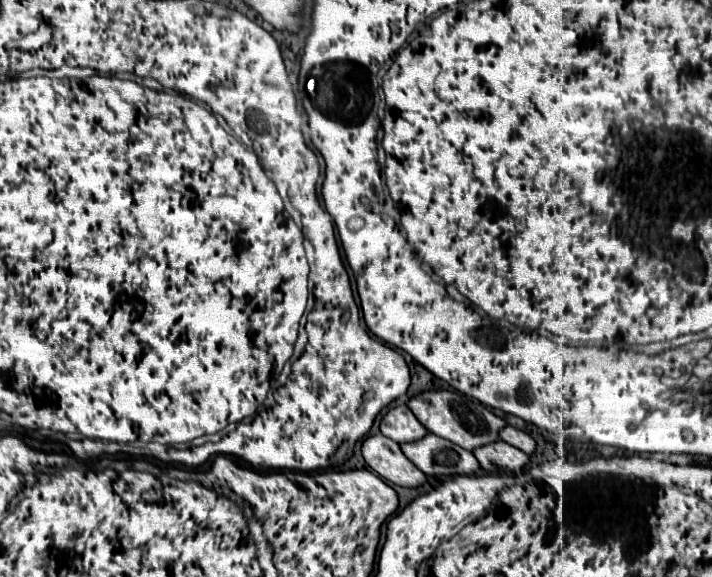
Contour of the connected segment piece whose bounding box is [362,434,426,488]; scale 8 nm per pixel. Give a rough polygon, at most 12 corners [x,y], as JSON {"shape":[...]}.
{"shape":[[382,434],[364,440],[362,456],[380,478],[420,488],[426,474]]}

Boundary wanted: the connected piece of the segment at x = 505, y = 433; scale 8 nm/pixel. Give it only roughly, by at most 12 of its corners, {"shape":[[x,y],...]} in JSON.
{"shape":[[506,426],[500,438],[514,448],[534,454],[536,442],[530,434]]}

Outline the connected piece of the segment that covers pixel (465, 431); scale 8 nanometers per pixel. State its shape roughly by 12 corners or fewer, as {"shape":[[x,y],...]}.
{"shape":[[430,390],[408,402],[436,436],[466,450],[506,422],[478,400]]}

